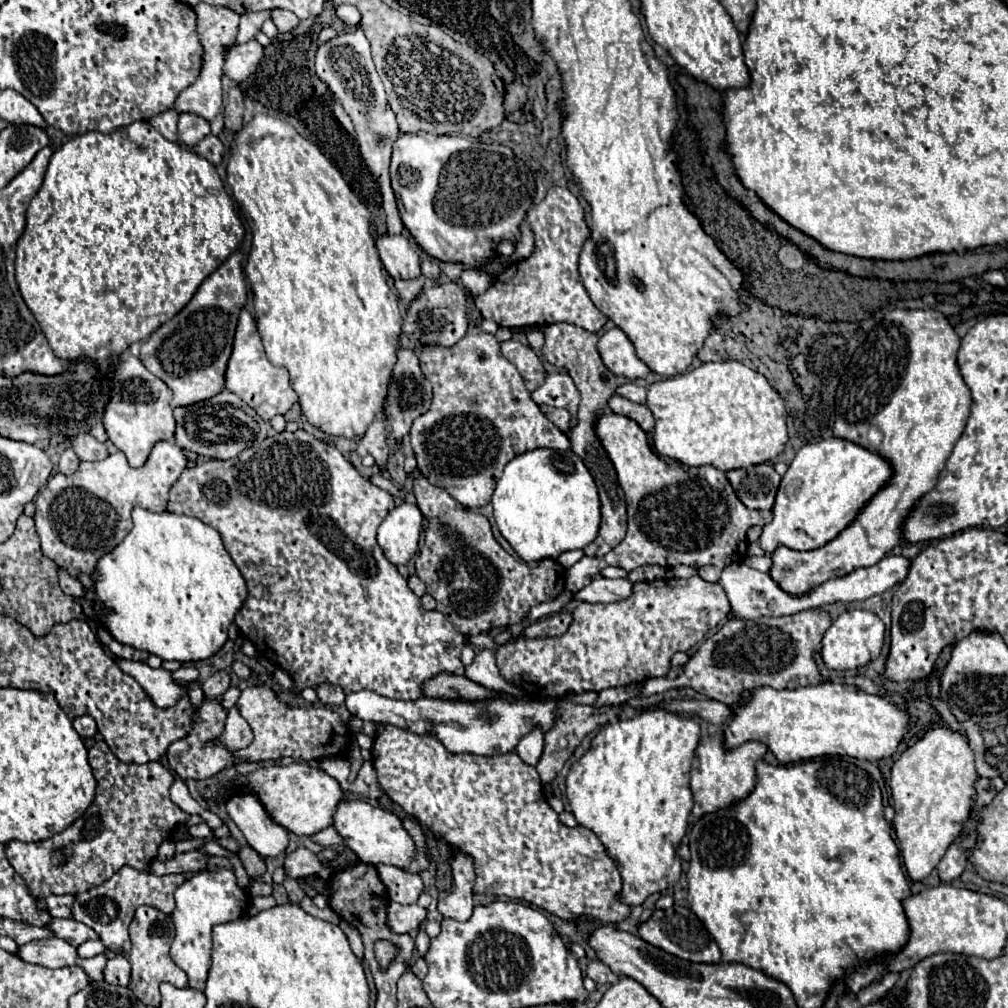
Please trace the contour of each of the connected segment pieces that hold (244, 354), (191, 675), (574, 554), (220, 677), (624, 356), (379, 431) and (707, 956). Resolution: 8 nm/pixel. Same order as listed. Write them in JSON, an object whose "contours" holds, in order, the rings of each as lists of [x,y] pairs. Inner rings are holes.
{"contours":[[[[242,308],[240,318],[238,318],[238,328],[234,334],[234,344],[232,344],[232,356],[226,366],[224,388],[238,394],[250,408],[258,412],[258,416],[264,422],[270,422],[270,418],[274,418],[276,414],[286,414],[294,404],[298,404],[298,396],[290,386],[288,370],[270,364],[270,360],[266,358],[260,334],[256,330],[256,322],[246,308]]],[[[182,666],[180,670],[176,670],[176,672],[172,672],[172,678],[176,680],[176,682],[192,682],[192,680],[196,680],[198,678],[198,670],[196,668],[188,668],[188,666]]],[[[570,550],[570,552],[564,552],[564,554],[558,558],[558,562],[560,562],[564,568],[570,568],[570,566],[576,564],[582,556],[584,556],[582,550]]],[[[218,670],[210,678],[206,678],[202,684],[204,696],[222,696],[228,688],[230,688],[230,674],[224,670]]],[[[612,328],[600,336],[598,352],[600,352],[606,368],[618,376],[638,380],[650,372],[648,366],[636,358],[632,342],[620,328]]],[[[398,346],[396,348],[396,364],[394,364],[394,370],[392,370],[392,380],[388,384],[388,392],[386,392],[386,400],[384,400],[384,414],[386,418],[376,418],[364,438],[360,442],[356,442],[356,454],[372,454],[376,464],[382,466],[386,464],[386,458],[388,458],[388,444],[386,444],[386,438],[396,438],[400,440],[402,436],[406,436],[410,432],[410,426],[412,422],[422,416],[424,412],[428,412],[430,404],[432,404],[432,384],[430,380],[424,376],[422,368],[420,368],[420,360],[416,356],[414,350],[406,348],[406,346]]],[[[676,904],[668,910],[654,910],[650,920],[644,922],[638,932],[640,932],[642,940],[646,940],[652,946],[658,946],[660,950],[664,950],[676,958],[696,962],[696,964],[720,964],[722,962],[720,950],[718,950],[714,938],[710,936],[710,932],[704,928],[704,924],[698,920],[698,916],[682,904]]]]}

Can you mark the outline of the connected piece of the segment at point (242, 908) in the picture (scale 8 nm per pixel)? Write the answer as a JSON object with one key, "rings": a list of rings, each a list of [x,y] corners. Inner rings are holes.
{"rings":[[[216,866],[214,870],[202,870],[192,874],[182,886],[174,892],[176,908],[172,920],[176,926],[176,938],[170,948],[170,956],[176,966],[188,974],[188,986],[194,990],[204,990],[210,968],[210,950],[212,950],[212,926],[238,920],[248,908],[248,894],[238,886],[232,870]]]}

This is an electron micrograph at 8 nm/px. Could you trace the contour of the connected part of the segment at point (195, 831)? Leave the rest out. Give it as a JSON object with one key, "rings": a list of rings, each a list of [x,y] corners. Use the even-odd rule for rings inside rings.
{"rings":[[[205,822],[190,827],[189,833],[194,838],[213,838],[214,840],[217,840],[217,838],[213,834],[212,829]]]}

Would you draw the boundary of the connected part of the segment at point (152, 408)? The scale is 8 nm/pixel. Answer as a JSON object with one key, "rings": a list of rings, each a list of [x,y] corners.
{"rings":[[[128,350],[112,366],[102,368],[104,374],[110,374],[108,380],[108,400],[104,404],[102,424],[106,428],[108,440],[126,454],[130,466],[138,468],[146,462],[152,446],[160,440],[172,440],[174,434],[174,416],[170,408],[172,390],[156,376],[152,376],[142,362]]]}

